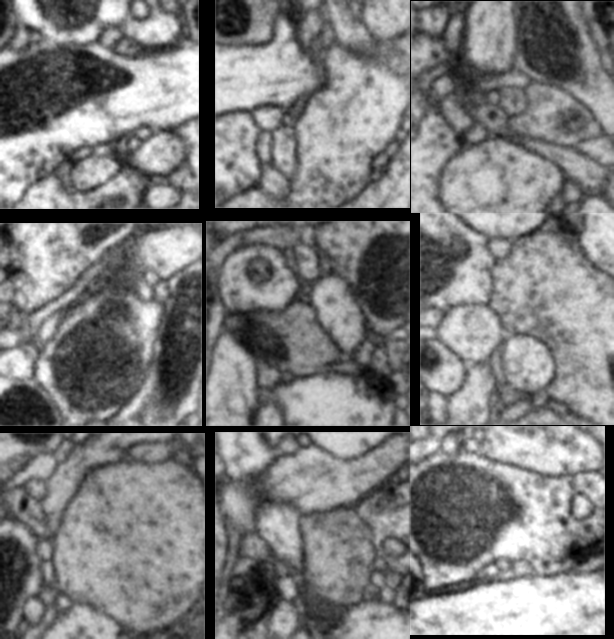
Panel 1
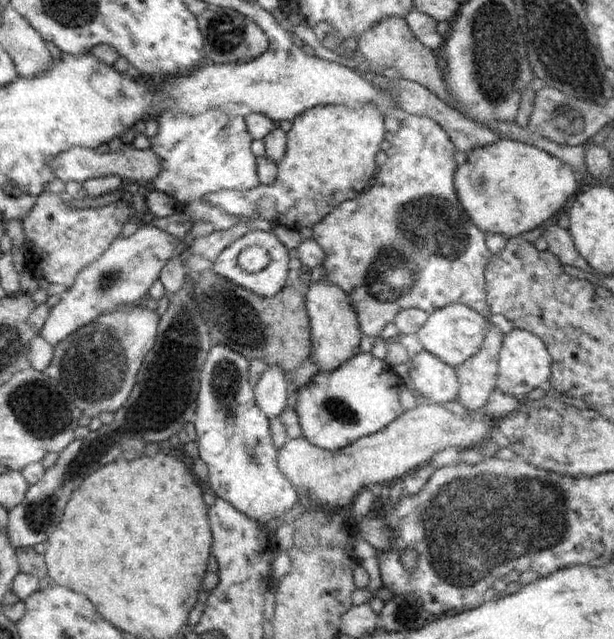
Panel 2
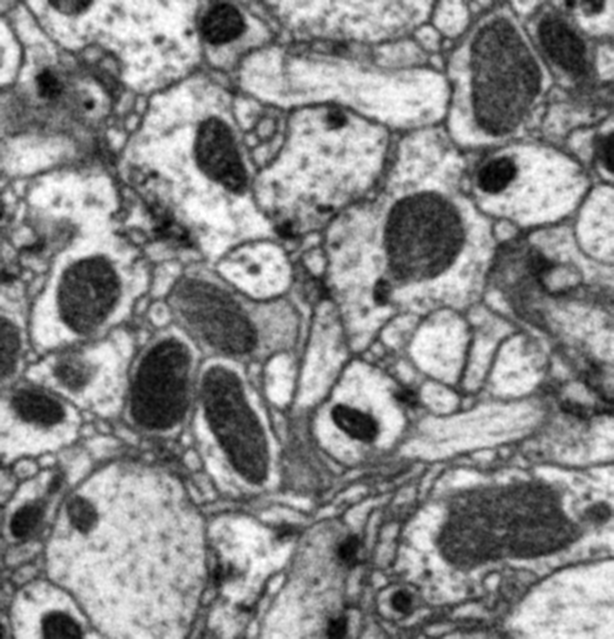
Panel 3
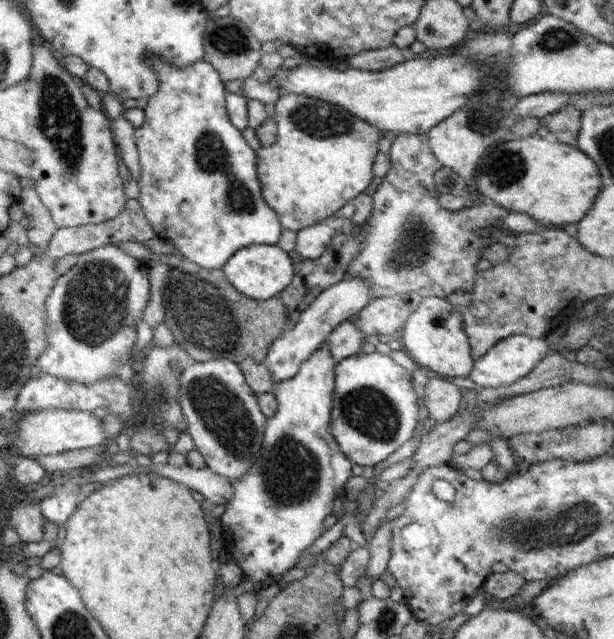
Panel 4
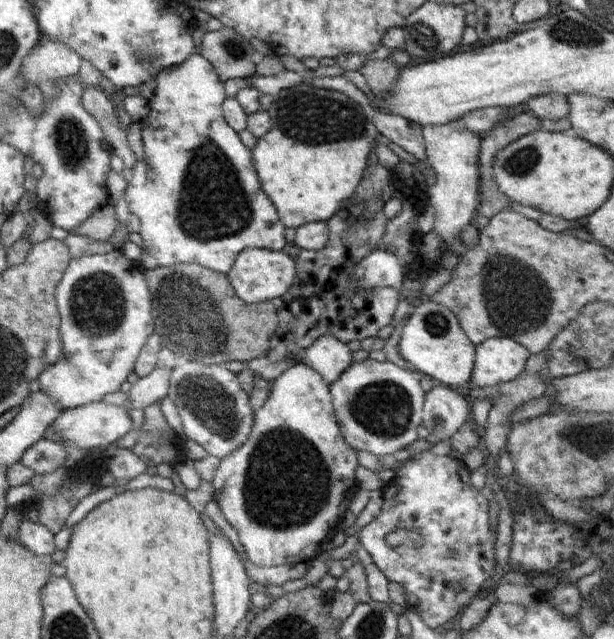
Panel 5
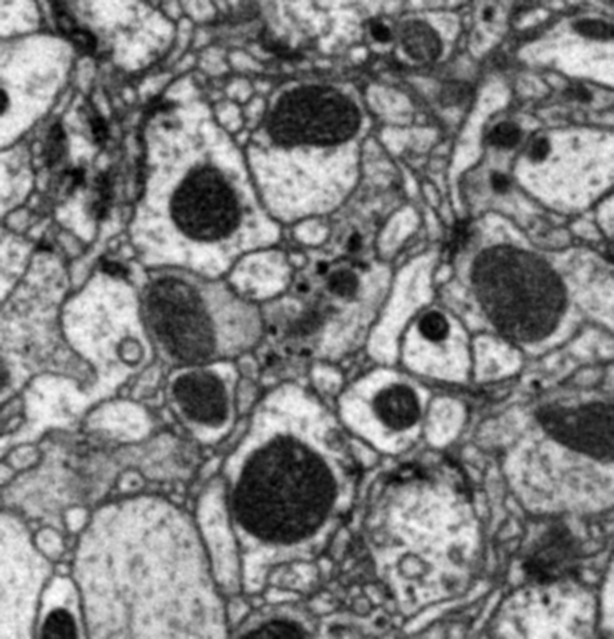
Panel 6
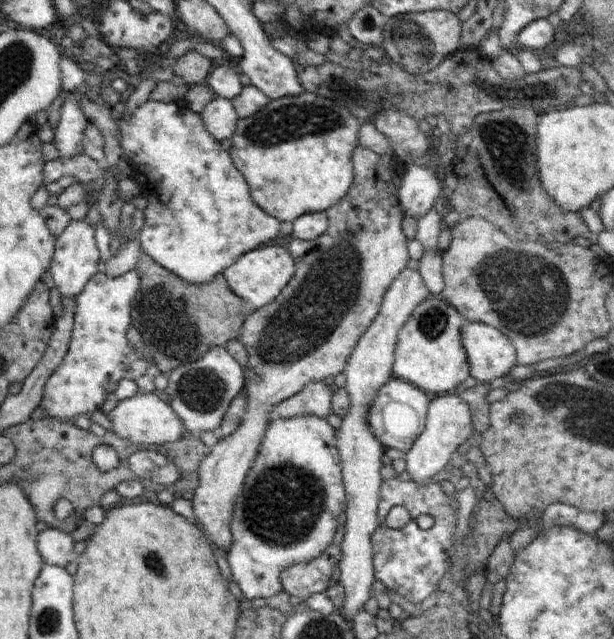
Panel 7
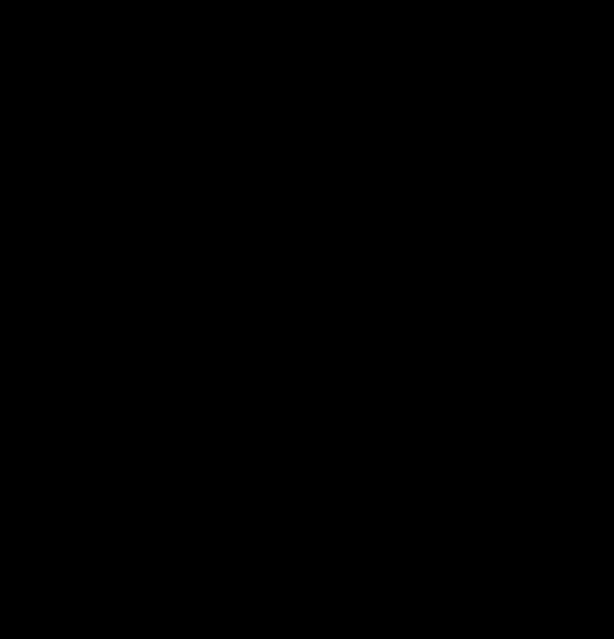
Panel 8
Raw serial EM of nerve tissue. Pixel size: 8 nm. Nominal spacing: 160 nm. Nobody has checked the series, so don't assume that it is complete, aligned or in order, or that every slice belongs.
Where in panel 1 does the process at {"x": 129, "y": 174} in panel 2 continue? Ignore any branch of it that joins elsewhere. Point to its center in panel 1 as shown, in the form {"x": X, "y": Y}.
{"x": 160, "y": 156}

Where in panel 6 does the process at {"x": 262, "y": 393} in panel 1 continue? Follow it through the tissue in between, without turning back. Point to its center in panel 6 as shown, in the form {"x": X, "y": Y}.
{"x": 360, "y": 405}

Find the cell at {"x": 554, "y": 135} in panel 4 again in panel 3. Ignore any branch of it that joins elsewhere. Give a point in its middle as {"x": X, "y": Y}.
{"x": 581, "y": 145}

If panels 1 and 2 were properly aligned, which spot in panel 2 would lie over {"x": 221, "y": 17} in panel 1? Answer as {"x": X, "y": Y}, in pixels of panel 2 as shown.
{"x": 220, "y": 32}

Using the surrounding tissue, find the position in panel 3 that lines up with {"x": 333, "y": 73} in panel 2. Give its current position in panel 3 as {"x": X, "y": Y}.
{"x": 341, "y": 68}

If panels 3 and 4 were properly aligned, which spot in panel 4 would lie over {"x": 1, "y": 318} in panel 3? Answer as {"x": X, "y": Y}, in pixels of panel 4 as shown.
{"x": 8, "y": 317}

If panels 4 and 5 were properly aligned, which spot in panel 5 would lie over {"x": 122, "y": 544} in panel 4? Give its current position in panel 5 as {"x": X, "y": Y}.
{"x": 122, "y": 544}

